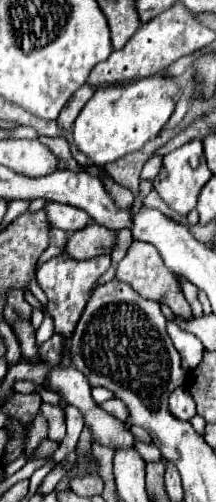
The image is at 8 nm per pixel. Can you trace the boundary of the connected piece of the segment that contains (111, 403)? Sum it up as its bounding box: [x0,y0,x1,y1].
[100,398,128,422]

